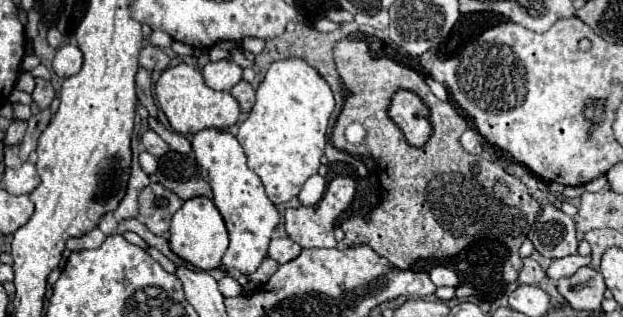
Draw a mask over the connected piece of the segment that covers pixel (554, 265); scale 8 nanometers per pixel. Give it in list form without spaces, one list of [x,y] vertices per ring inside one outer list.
[[[579,254],[565,256],[565,258],[559,258],[559,260],[551,260],[551,264],[547,268],[547,276],[551,280],[559,280],[559,278],[575,274],[581,266],[587,266],[589,262],[591,262],[589,256],[579,256]]]

